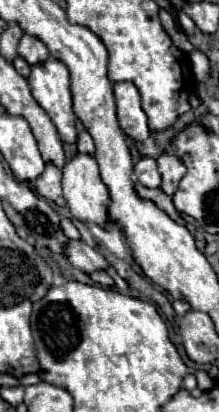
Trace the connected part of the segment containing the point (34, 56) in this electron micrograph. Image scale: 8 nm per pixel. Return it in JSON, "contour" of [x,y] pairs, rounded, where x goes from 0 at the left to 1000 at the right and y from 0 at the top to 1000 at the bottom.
{"contour":[[[105,85],[87,119],[78,119],[87,138],[105,138],[132,158],[169,158],[224,143],[224,124],[205,114],[205,104],[187,104],[178,95],[142,90],[142,85]]]}

